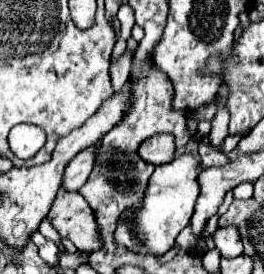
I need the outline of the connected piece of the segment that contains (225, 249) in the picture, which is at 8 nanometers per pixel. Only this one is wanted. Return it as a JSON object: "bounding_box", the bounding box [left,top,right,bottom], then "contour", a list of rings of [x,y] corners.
{"bounding_box":[214,227,244,257],"contour":[[[220,227],[214,233],[214,241],[216,241],[216,247],[220,249],[222,257],[238,257],[244,251],[242,239],[240,239],[240,233],[236,227]]]}

